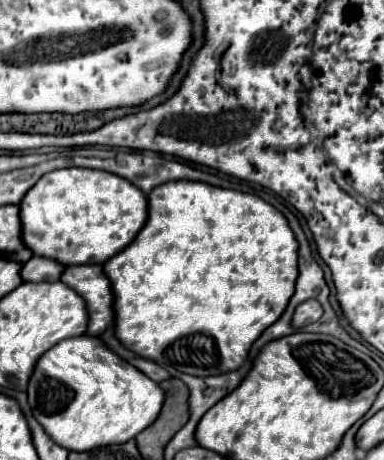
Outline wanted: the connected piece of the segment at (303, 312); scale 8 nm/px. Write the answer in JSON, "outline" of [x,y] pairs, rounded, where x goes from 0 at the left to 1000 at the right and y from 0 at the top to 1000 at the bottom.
{"outline":[[[810,650],[810,654],[794,654],[784,659],[773,672],[768,672],[768,685],[763,685],[763,711],[794,711],[815,698],[826,698],[831,689],[841,685],[841,667],[836,659],[826,659],[826,650]]]}

